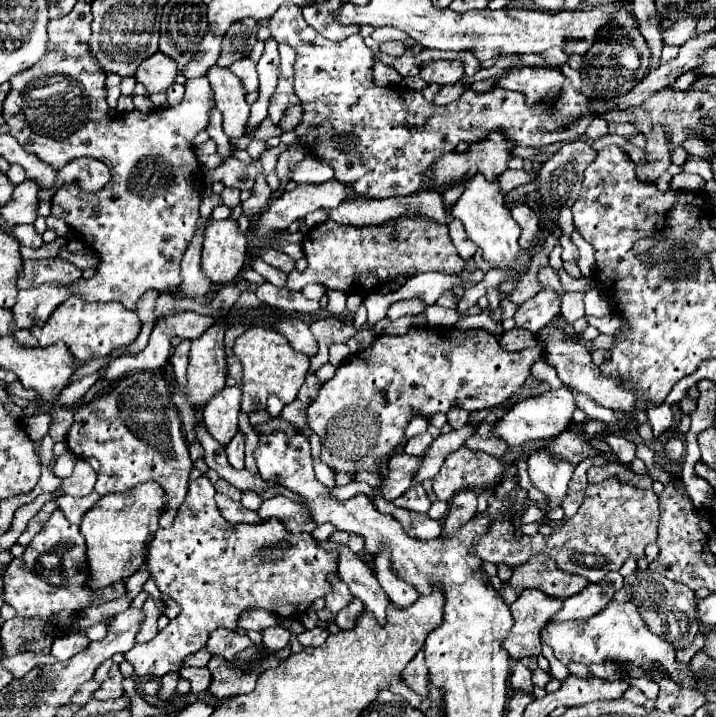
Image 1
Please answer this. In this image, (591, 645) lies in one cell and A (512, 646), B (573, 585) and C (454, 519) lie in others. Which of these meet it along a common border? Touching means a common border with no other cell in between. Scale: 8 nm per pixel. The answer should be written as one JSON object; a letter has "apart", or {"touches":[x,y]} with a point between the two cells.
{"A":{"touches":[541,630]},"B":"apart","C":"apart"}

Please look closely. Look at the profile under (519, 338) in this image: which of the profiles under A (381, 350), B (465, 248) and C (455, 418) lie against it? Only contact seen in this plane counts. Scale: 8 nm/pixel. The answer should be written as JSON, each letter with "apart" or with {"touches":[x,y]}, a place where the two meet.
{"A":{"touches":[513,351]},"B":"apart","C":"apart"}

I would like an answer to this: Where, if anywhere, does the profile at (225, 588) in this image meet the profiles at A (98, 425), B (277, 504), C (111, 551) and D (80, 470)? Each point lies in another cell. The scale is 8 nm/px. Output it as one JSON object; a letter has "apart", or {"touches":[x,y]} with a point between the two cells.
{"A":{"touches":[177,509]},"B":{"touches":[285,526]},"C":{"touches":[149,544]},"D":"apart"}

